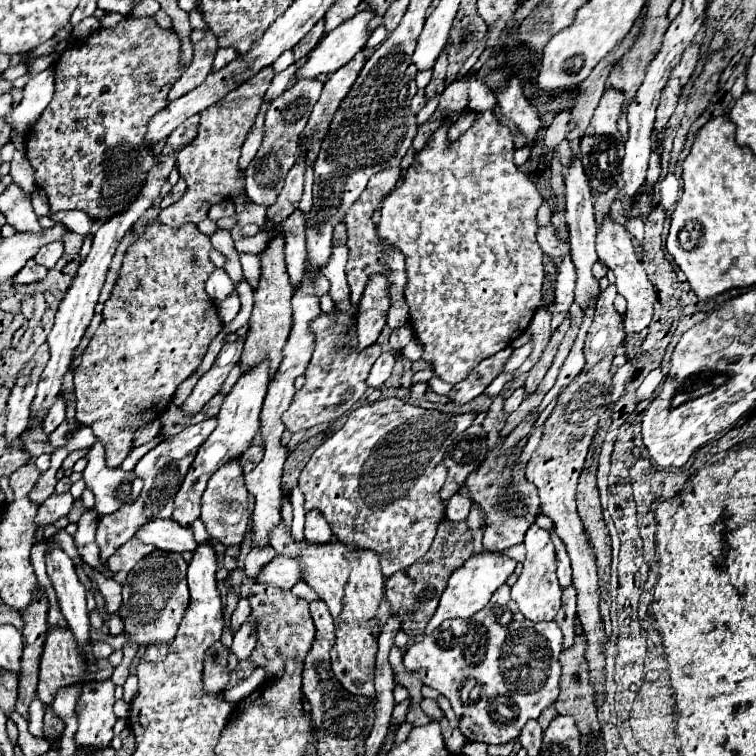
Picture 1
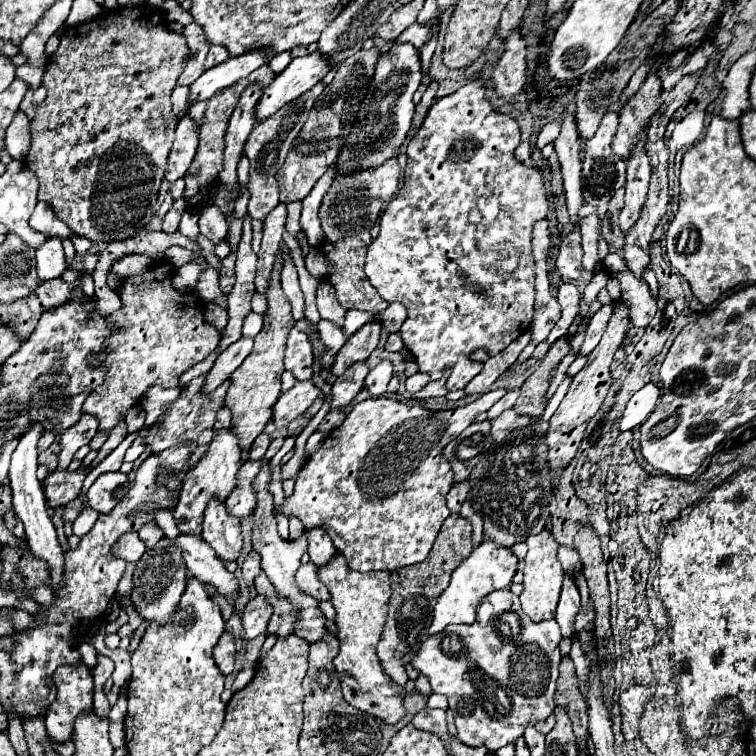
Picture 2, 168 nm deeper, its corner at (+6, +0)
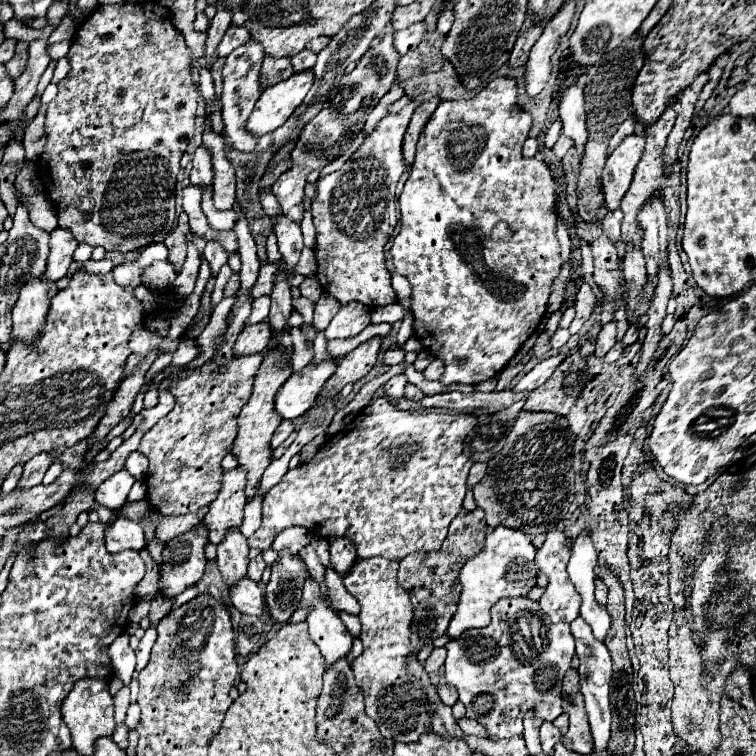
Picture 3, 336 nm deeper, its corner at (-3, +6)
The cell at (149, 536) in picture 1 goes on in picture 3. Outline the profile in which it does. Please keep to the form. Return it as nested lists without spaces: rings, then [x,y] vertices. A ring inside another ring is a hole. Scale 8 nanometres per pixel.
[[[243,578],[237,586],[233,586],[229,598],[231,598],[231,604],[241,614],[255,614],[255,616],[267,614],[265,596],[261,592],[261,586],[253,582],[251,578]]]

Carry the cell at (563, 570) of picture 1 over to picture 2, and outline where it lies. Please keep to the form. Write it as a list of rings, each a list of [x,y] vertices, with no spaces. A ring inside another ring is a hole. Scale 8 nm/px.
[[[564,574],[564,582],[562,582],[562,592],[560,592],[560,602],[556,608],[556,622],[560,624],[562,636],[574,638],[574,618],[580,610],[580,592],[578,586],[574,582],[574,578],[570,574]]]

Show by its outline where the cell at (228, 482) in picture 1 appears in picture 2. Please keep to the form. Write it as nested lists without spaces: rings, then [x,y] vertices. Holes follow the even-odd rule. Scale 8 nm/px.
[[[212,498],[206,504],[204,522],[202,522],[202,538],[216,550],[218,558],[222,558],[224,562],[236,560],[242,552],[240,520],[232,516],[226,504],[218,498]]]

